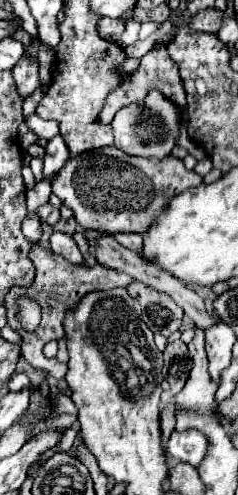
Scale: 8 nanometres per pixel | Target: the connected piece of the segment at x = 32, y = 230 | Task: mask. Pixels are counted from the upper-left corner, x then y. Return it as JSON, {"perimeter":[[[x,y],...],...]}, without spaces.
{"perimeter":[[[29,212],[23,220],[23,236],[29,240],[31,246],[35,246],[41,238],[41,220],[37,220],[35,212]]]}

